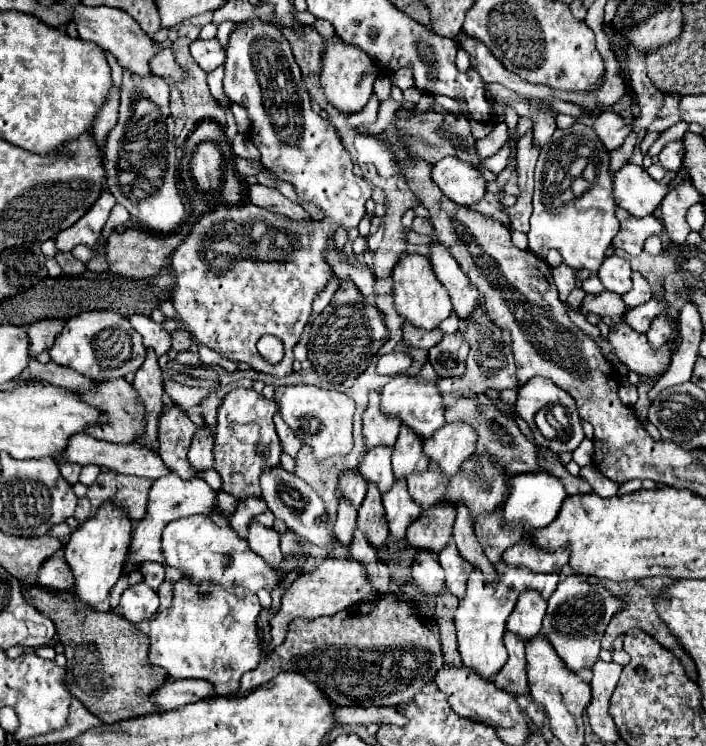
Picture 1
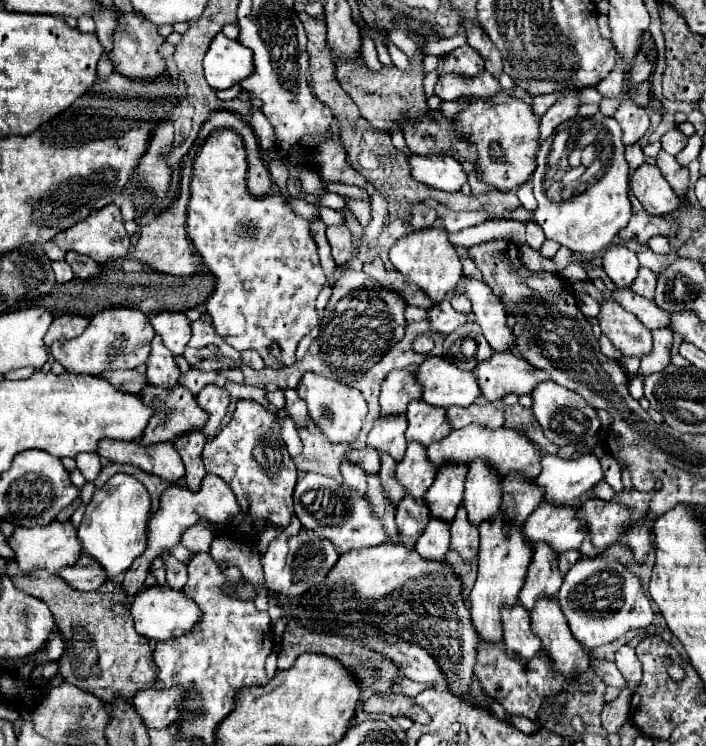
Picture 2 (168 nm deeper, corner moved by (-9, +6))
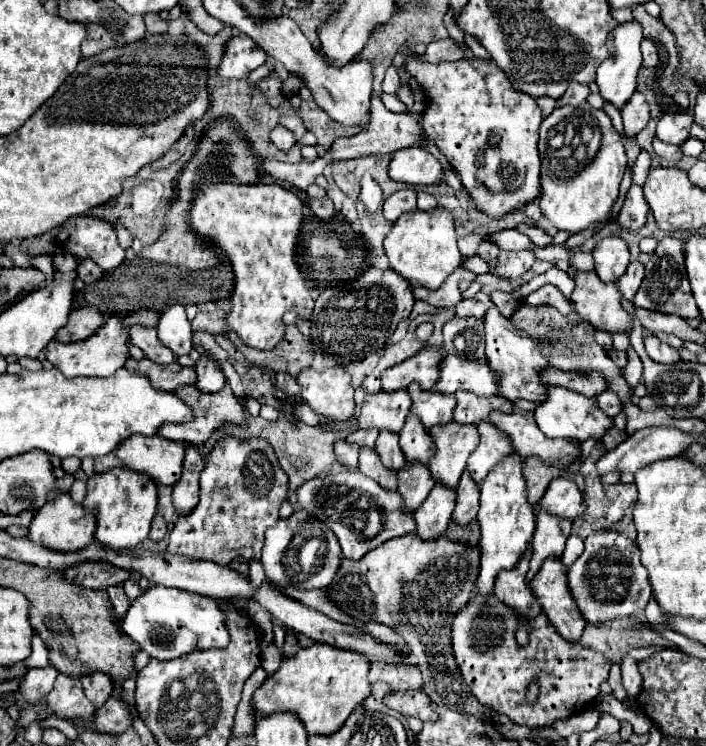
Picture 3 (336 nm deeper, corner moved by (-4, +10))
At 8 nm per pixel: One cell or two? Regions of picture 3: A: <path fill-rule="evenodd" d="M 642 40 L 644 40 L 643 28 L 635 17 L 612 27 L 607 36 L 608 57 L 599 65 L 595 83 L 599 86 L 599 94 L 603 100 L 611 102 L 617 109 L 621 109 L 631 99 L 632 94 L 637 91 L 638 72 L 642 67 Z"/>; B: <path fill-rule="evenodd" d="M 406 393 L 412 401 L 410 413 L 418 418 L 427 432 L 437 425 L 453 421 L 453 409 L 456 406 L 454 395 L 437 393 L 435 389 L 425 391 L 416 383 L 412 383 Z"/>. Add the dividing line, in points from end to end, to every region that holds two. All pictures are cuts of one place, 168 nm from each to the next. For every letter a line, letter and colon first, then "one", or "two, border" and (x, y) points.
A: one
B: one

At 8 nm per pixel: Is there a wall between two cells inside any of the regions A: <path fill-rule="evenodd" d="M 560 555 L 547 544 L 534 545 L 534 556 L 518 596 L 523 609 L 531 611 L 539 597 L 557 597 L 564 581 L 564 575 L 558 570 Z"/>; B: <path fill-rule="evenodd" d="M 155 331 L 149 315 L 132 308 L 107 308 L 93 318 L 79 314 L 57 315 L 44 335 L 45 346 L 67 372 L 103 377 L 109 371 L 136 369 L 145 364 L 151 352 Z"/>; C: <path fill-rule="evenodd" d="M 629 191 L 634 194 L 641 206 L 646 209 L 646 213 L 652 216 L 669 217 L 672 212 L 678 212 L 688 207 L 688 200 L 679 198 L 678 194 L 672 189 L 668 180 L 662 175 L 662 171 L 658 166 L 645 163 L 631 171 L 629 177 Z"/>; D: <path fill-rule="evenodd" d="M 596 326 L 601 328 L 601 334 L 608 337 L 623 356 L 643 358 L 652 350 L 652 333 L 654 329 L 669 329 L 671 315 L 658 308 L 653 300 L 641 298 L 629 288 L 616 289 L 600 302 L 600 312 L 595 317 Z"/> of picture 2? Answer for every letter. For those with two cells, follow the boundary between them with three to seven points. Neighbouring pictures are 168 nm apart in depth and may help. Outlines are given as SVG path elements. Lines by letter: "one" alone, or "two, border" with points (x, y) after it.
A: one
B: two, border (91, 319), (85, 329), (75, 337), (59, 339), (47, 347)
C: one
D: two, border (608, 295), (633, 313), (651, 330)

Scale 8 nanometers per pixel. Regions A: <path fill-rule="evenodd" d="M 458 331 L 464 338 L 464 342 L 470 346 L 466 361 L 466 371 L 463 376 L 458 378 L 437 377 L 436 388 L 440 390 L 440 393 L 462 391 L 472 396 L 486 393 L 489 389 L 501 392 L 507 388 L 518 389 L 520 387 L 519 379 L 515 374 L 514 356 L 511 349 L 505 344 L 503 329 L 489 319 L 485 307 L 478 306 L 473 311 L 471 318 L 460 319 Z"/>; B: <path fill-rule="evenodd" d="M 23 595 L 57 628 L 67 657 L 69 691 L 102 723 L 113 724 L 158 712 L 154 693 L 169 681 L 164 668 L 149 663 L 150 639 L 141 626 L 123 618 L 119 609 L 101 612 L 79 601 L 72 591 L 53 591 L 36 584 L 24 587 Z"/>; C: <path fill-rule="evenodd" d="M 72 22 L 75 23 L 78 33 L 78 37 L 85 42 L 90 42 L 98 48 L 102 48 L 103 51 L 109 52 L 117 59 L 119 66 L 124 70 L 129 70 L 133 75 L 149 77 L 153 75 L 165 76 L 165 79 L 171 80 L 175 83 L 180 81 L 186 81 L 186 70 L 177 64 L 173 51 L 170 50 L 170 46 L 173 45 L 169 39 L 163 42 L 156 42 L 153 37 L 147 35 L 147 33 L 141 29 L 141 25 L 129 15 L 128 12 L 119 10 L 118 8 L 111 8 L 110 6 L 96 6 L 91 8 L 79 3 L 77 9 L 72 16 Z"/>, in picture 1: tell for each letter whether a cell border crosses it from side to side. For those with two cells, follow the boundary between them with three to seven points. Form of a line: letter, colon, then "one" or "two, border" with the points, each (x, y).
A: one
B: one
C: two, border (169, 48), (164, 47), (150, 60), (150, 70), (154, 74)

